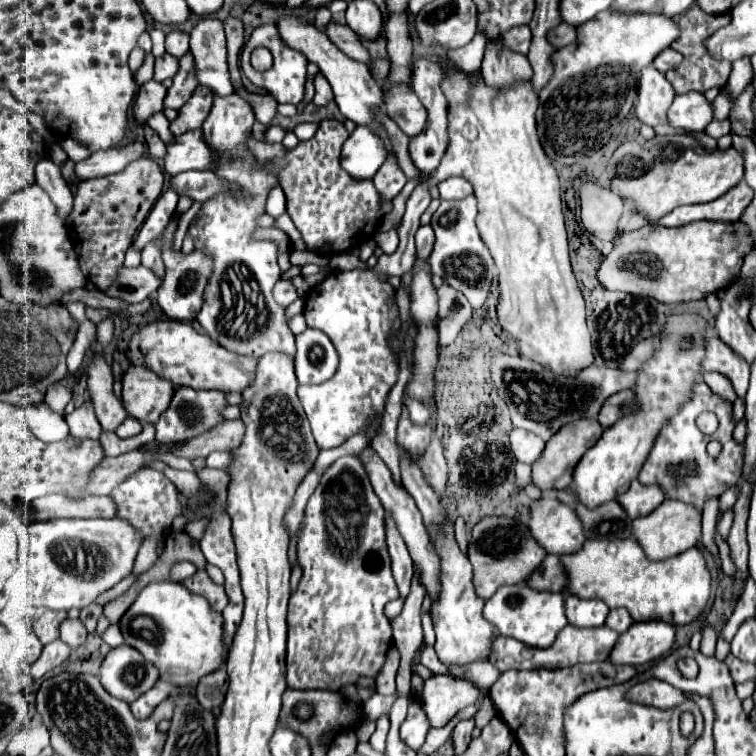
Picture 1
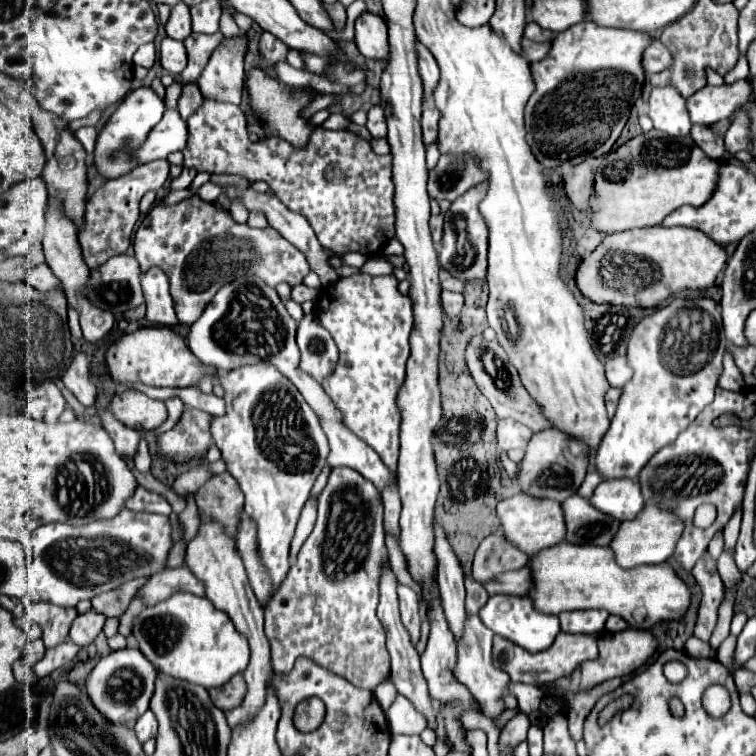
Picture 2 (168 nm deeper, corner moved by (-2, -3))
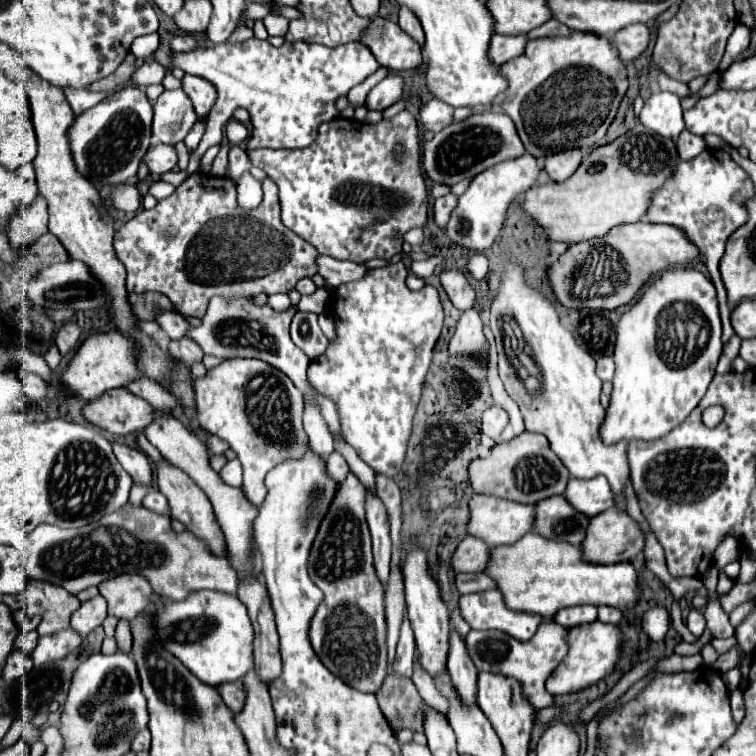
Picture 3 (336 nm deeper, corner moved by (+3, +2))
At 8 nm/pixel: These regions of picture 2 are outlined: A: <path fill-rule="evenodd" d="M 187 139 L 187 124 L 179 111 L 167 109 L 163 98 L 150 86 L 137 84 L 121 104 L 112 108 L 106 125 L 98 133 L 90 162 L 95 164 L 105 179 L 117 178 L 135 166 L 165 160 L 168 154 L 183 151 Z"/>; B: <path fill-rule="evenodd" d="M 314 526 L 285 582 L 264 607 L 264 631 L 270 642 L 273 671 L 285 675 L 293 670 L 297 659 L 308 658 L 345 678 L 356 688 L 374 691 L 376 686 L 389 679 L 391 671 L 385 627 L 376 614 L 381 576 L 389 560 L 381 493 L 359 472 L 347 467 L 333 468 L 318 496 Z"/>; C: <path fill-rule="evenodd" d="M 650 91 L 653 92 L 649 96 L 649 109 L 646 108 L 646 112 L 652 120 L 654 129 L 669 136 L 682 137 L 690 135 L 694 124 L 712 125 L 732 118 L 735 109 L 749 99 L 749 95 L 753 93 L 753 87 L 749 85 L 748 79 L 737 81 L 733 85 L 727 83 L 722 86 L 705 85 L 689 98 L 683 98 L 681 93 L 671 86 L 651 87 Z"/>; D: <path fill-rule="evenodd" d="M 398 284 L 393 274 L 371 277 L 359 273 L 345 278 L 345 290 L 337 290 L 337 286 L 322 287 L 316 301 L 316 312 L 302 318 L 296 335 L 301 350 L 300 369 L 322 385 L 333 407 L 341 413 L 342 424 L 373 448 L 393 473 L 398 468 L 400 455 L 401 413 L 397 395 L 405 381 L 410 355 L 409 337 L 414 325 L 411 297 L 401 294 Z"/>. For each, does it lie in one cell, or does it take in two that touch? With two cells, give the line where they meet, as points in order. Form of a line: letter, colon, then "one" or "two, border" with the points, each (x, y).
A: two, border (166, 108), (160, 119), (148, 132), (143, 143), (129, 156), (129, 159), (135, 165)
B: one
C: two, border (686, 98), (685, 109), (689, 115), (691, 125)
D: two, border (315, 312), (318, 321), (334, 341), (338, 352), (336, 366), (322, 384)

